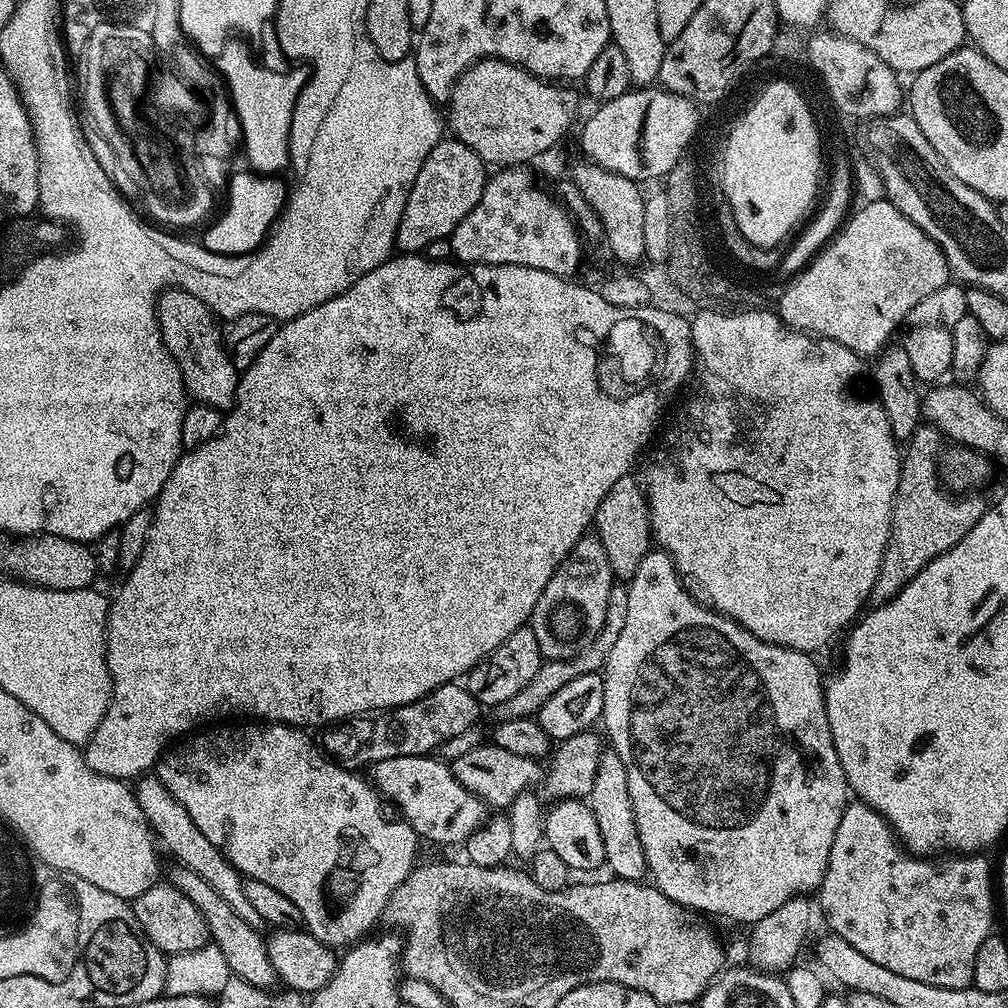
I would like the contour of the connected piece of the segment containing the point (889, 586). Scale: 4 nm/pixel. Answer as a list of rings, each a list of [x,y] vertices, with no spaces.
[[[924,422],[903,449],[898,490],[892,503],[890,534],[870,597],[873,605],[893,600],[927,564],[934,562],[934,558],[958,546],[990,506],[989,501],[982,497],[972,496],[976,494],[951,496],[940,485],[940,472],[936,469],[940,460],[940,443],[942,437],[938,429]]]

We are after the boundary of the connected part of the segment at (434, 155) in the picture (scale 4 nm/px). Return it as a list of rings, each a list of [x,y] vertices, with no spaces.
[[[455,138],[441,139],[430,150],[414,186],[406,198],[406,210],[402,210],[402,220],[396,231],[396,248],[404,254],[420,254],[428,243],[435,239],[451,237],[453,230],[478,206],[478,198],[484,193],[486,165],[470,146]]]

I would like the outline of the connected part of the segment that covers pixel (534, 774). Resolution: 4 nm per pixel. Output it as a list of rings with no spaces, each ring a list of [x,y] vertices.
[[[482,742],[476,748],[471,748],[466,754],[462,754],[462,758],[451,761],[450,767],[454,778],[458,778],[458,782],[462,782],[462,786],[466,786],[466,790],[470,790],[470,794],[474,794],[479,800],[492,810],[506,810],[514,802],[514,798],[518,798],[518,794],[535,789],[542,780],[542,764],[535,756],[523,756],[522,754],[510,754],[510,750],[502,750],[502,746],[491,742]]]

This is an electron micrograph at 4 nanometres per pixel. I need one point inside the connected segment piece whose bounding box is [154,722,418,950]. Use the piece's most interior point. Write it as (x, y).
(282, 812)

